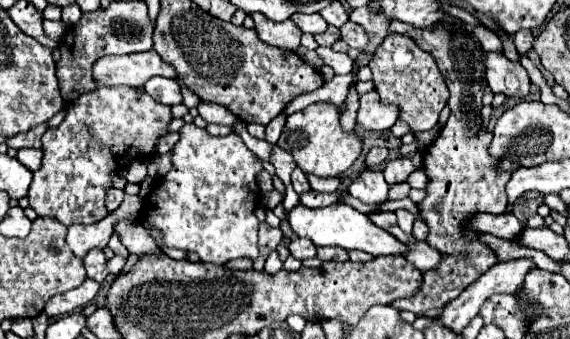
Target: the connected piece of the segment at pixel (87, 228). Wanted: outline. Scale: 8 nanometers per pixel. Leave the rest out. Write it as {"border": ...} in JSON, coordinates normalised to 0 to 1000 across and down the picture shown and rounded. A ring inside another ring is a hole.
{"border":[[[189,634],[175,658],[165,664],[123,664],[116,717],[133,758],[147,758],[158,735],[182,735],[196,699],[196,664],[207,652],[204,634]]]}

